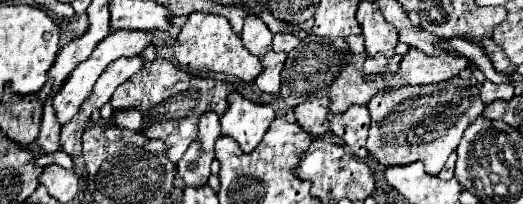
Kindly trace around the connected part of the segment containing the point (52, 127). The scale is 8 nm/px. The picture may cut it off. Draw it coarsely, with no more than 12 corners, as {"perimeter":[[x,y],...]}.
{"perimeter":[[51,98],[45,102],[41,130],[35,140],[39,150],[59,150],[61,124],[55,120]]}

